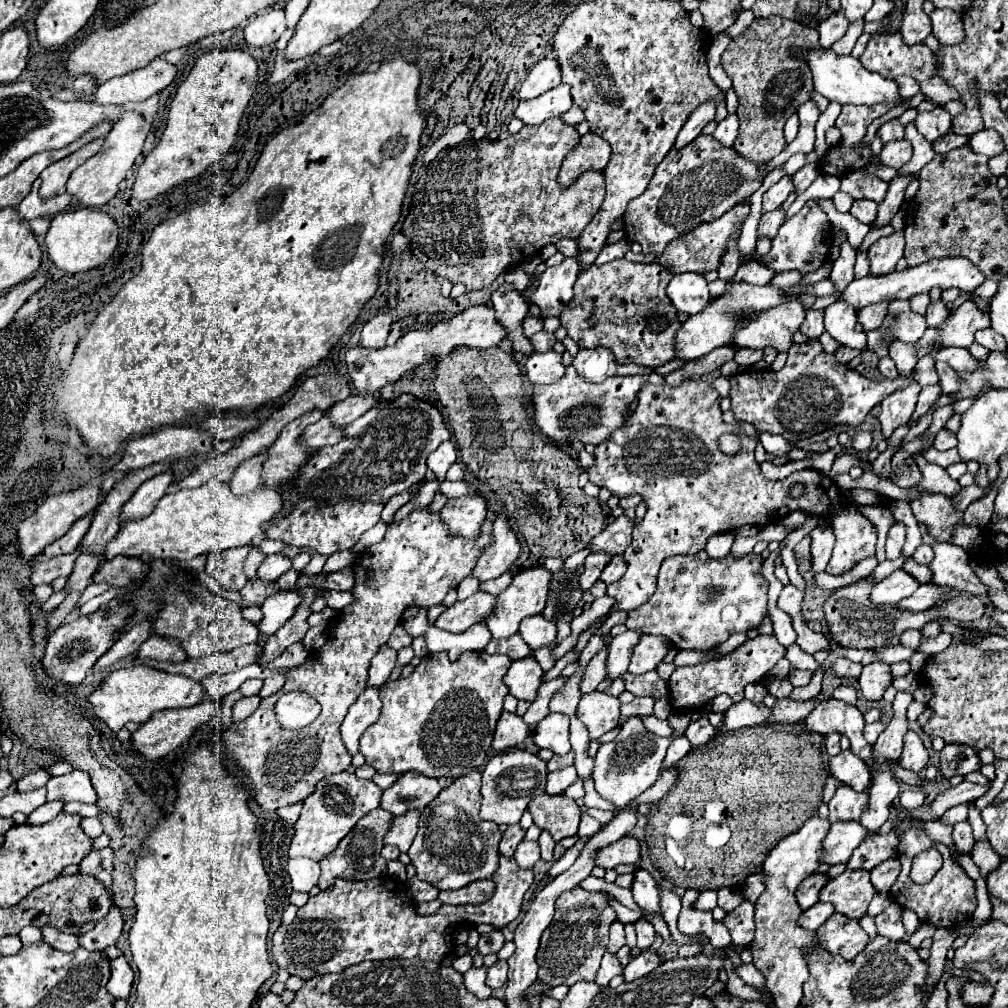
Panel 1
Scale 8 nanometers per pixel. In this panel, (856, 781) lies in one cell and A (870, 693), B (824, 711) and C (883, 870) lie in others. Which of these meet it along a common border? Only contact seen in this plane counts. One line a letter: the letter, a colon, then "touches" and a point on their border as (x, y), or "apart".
A: apart
B: touches (859, 757)
C: apart

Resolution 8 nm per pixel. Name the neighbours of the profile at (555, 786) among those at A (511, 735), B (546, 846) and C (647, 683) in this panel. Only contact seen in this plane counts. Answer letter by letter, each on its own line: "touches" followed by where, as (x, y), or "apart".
A: apart
B: apart
C: apart

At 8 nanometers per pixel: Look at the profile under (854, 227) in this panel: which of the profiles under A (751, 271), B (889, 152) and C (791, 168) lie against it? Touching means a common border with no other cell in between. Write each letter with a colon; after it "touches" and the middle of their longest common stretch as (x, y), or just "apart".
A: apart
B: apart
C: apart

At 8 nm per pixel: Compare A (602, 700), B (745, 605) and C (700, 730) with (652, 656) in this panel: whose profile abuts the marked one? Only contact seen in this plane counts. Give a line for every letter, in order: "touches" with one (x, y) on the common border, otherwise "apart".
A: apart
B: touches (660, 635)
C: apart

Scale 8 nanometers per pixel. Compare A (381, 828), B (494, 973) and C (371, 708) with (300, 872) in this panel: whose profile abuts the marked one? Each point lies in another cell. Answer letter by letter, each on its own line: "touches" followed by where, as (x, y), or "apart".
A: touches (320, 872)
B: apart
C: apart

